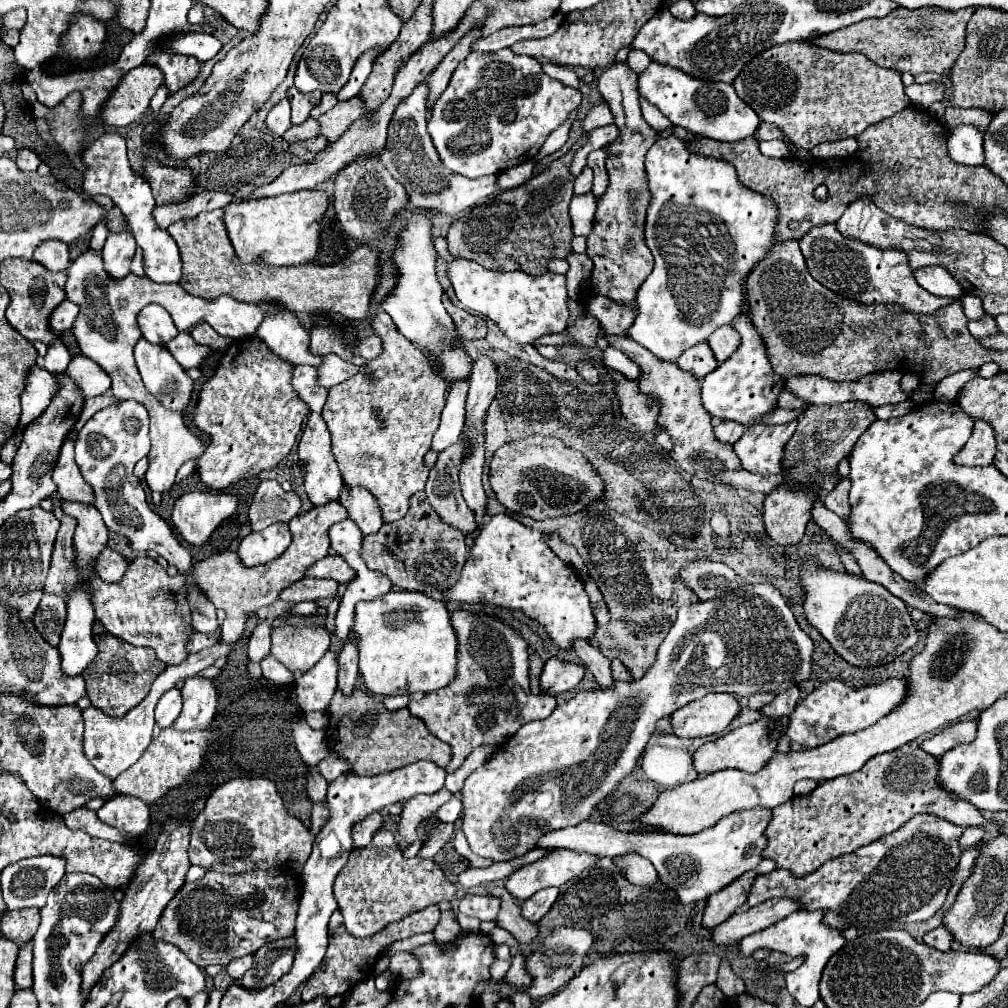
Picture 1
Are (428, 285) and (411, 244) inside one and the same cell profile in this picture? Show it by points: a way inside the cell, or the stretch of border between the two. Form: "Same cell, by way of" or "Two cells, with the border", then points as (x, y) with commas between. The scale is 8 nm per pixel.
Same cell, by way of (419, 265)

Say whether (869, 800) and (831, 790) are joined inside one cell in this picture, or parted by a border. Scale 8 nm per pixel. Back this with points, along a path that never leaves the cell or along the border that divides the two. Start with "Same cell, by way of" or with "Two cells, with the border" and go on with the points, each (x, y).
Same cell, by way of (869, 799)

